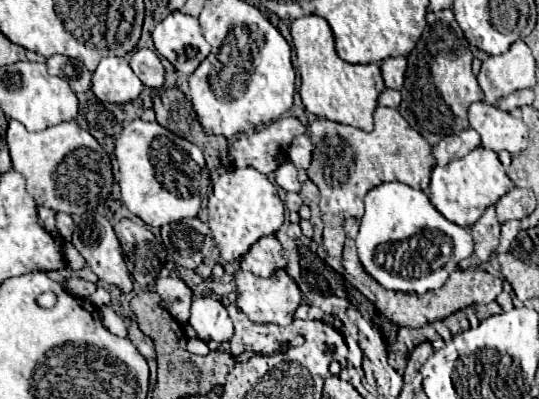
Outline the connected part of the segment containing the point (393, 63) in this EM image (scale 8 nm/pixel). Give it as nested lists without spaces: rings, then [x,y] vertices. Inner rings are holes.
[[[390,57],[390,59],[384,59],[380,63],[386,87],[390,87],[390,89],[402,89],[404,75],[406,75],[406,65],[408,65],[406,57]]]

